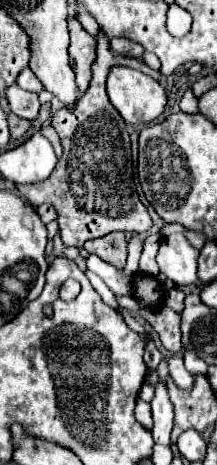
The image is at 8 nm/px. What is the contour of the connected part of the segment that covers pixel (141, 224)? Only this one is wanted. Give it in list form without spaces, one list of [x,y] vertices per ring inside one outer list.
[[[103,29],[97,35],[97,59],[91,67],[93,77],[89,89],[75,101],[75,107],[61,107],[53,115],[53,127],[61,139],[63,155],[51,177],[37,185],[17,185],[19,193],[35,207],[47,203],[57,211],[59,235],[69,247],[83,247],[85,241],[103,237],[111,231],[139,231],[145,233],[153,227],[147,207],[139,201],[133,183],[131,143],[121,115],[111,107],[105,93],[105,79],[111,65],[127,65],[139,69],[155,79],[159,71],[149,69],[141,59],[115,55],[109,47],[109,39]]]

